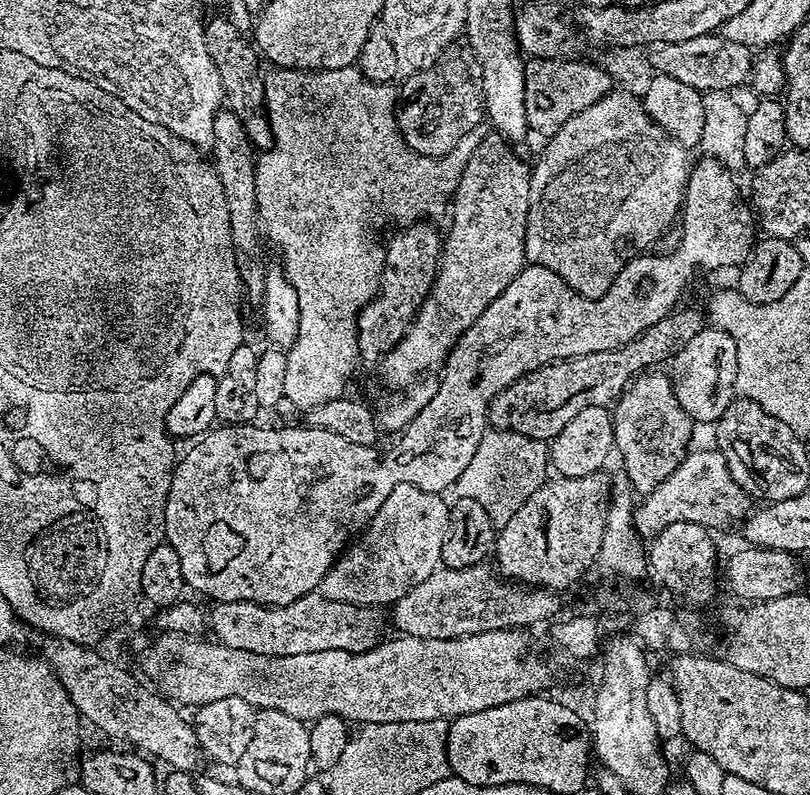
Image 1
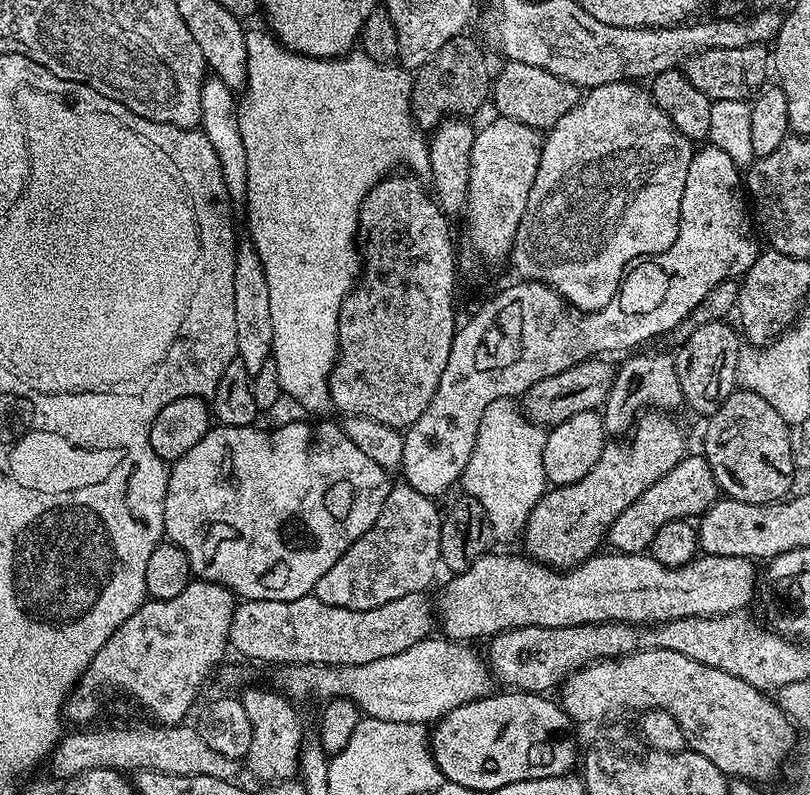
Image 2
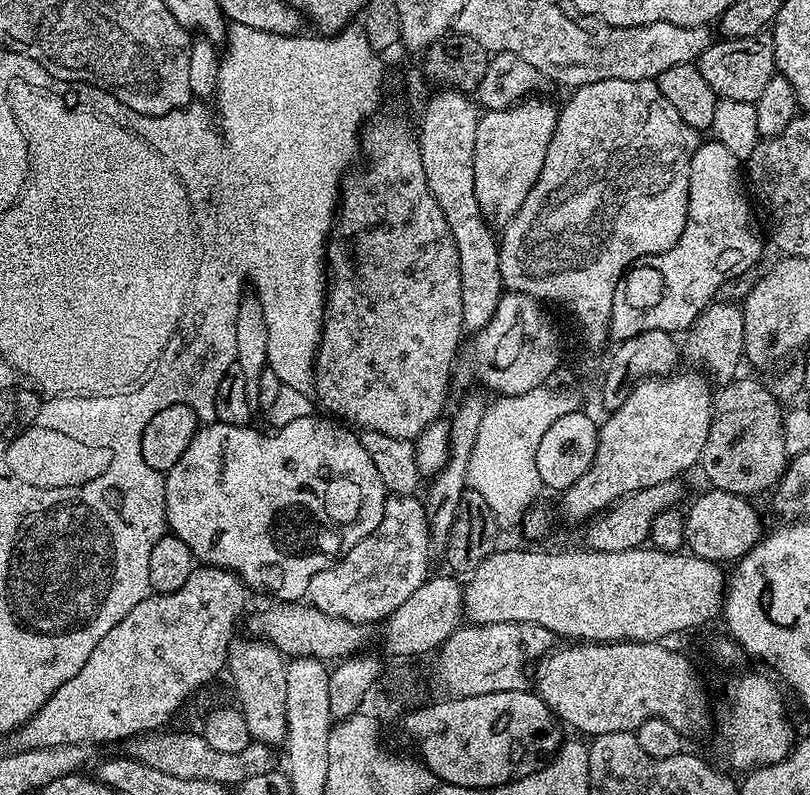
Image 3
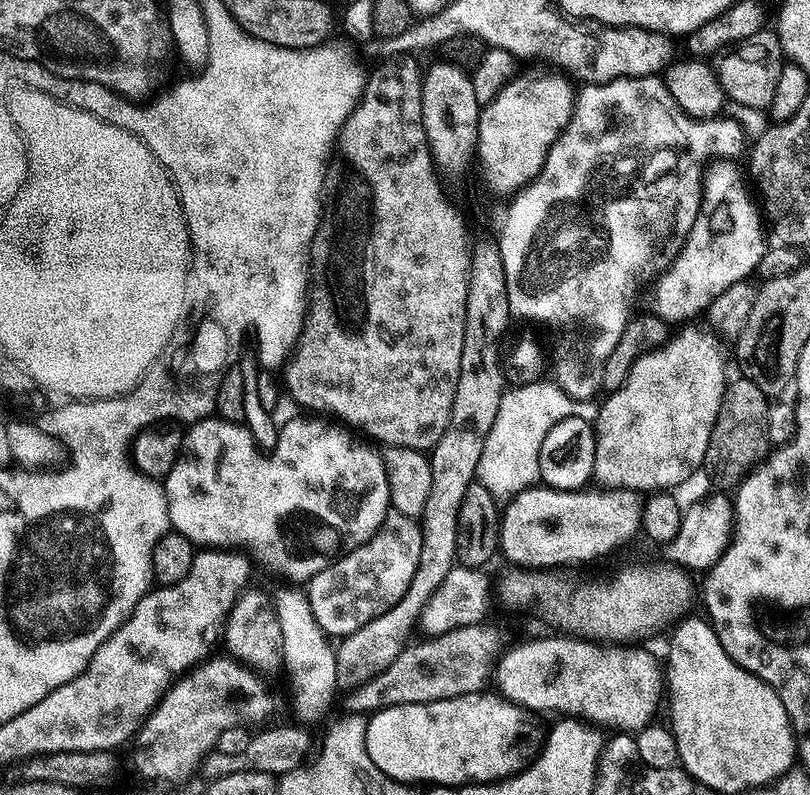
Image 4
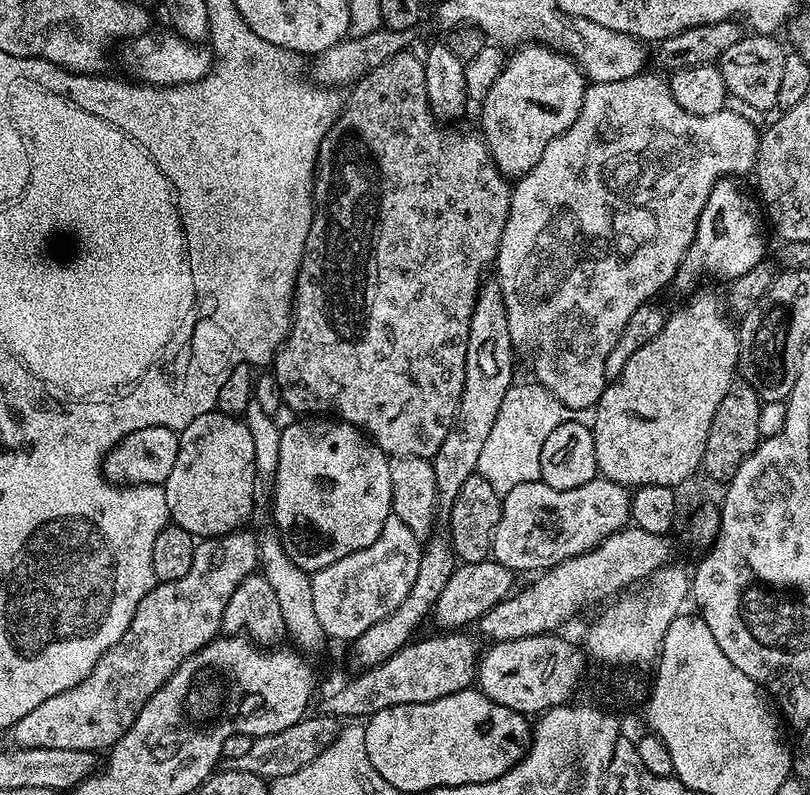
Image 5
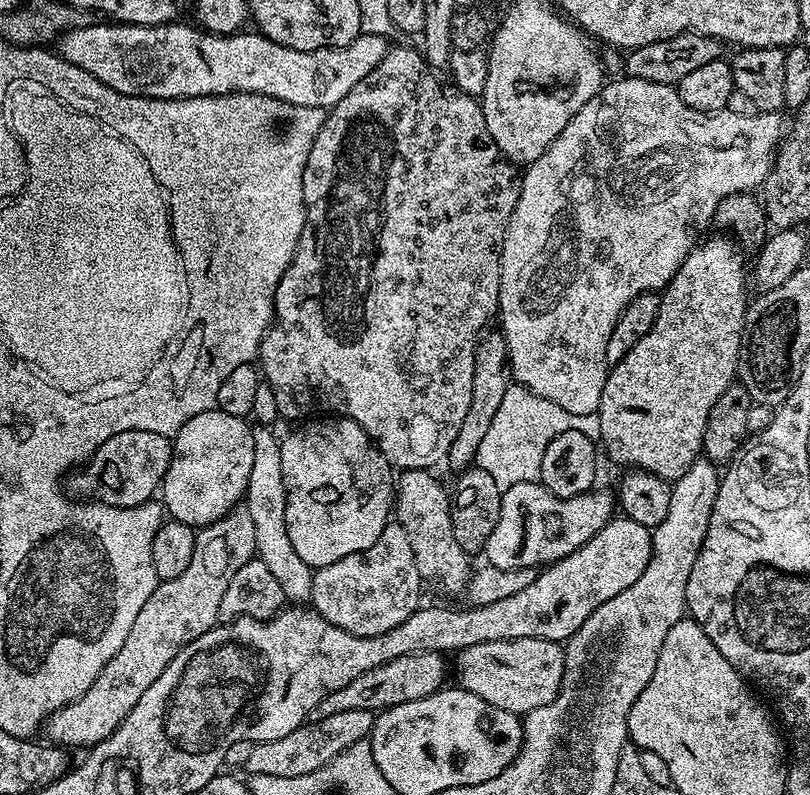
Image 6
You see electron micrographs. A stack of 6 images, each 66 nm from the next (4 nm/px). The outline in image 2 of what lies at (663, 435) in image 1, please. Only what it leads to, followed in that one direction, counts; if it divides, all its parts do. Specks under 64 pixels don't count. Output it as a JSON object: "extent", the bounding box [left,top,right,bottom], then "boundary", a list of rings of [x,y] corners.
{"extent":[602,350,684,433],"boundary":[[[648,350],[625,355],[621,359],[624,361],[621,362],[620,368],[618,364],[615,369],[608,402],[602,409],[604,427],[609,433],[627,433],[645,410],[672,410],[668,408],[681,407],[684,404],[684,395],[678,386],[675,359],[669,353],[667,356],[664,352],[644,351]]]}

